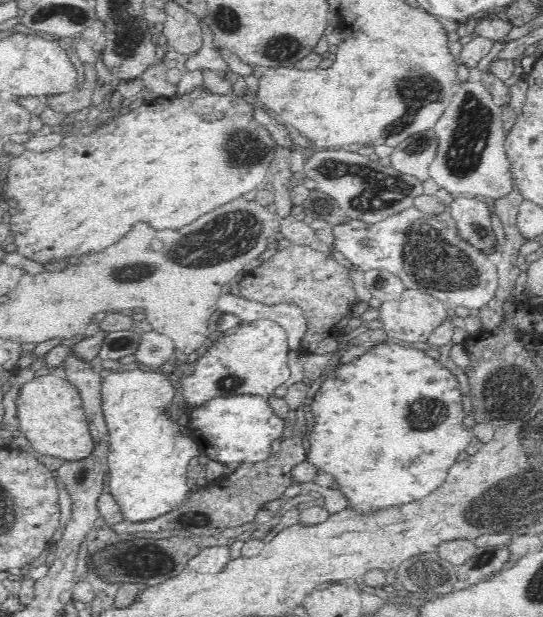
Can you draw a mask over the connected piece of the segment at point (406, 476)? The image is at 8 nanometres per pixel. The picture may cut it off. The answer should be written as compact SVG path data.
M390 342L377 344L351 362L338 365L330 374L329 379L325 378L316 392L308 398L308 402L312 402L312 412L316 418L314 430L310 432L310 450L308 450L310 458L308 460L318 470L330 472L332 480L338 480L334 483L340 484L342 488L340 491L346 492L352 506L390 506L390 504L410 502L412 498L418 498L420 494L428 494L428 490L434 490L440 484L440 478L444 478L446 468L456 460L456 456L464 452L473 438L472 429L464 424L464 402L461 401L461 397L460 384L456 376L440 360L432 358L426 351Z

